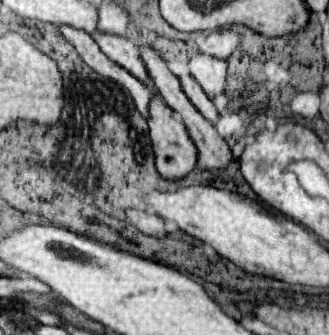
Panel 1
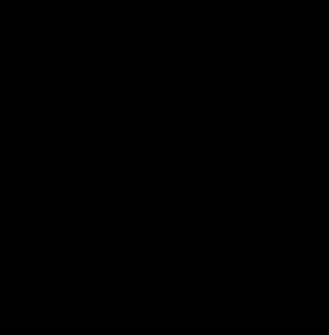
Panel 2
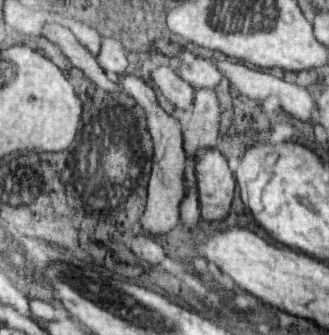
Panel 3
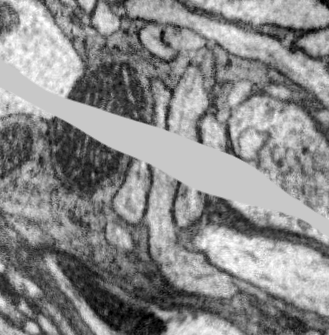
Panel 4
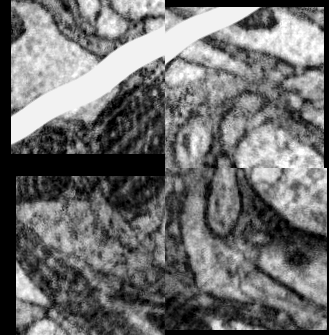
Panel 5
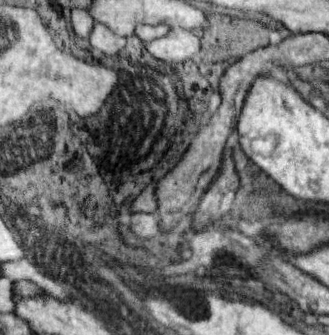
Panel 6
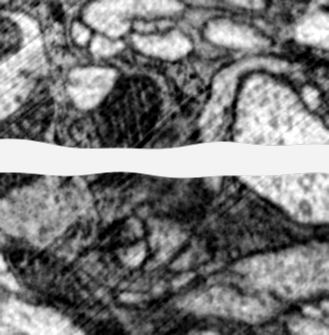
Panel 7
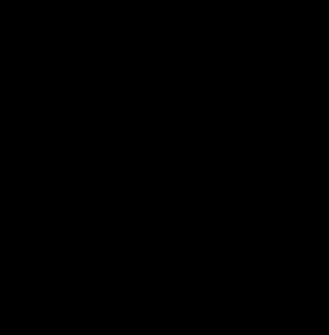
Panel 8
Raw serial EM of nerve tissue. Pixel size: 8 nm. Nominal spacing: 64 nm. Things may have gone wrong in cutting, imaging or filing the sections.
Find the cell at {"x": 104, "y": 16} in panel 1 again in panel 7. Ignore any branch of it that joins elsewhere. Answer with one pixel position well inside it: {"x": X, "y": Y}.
{"x": 101, "y": 47}

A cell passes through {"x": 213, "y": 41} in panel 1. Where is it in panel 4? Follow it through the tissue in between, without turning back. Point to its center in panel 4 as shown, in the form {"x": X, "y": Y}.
{"x": 182, "y": 40}

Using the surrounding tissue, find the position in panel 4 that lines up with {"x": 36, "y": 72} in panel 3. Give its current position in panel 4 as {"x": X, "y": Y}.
{"x": 33, "y": 22}

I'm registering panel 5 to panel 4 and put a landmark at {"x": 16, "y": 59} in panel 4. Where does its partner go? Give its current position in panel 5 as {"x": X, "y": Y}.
{"x": 24, "y": 66}

